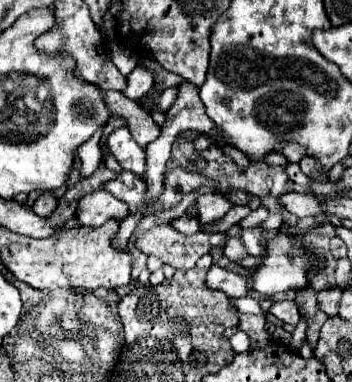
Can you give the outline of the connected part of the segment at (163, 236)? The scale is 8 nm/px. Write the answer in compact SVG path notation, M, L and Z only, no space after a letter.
M166 223L140 235L136 245L146 255L156 255L176 269L190 269L208 253L208 233L196 231L194 235L184 235Z

